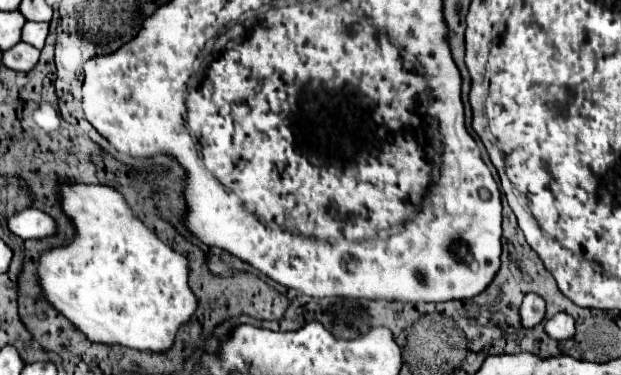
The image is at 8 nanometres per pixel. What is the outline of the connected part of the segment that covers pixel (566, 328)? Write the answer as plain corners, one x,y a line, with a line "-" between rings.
556,314
546,322
544,332
554,340
570,340
574,338
574,318
568,314

